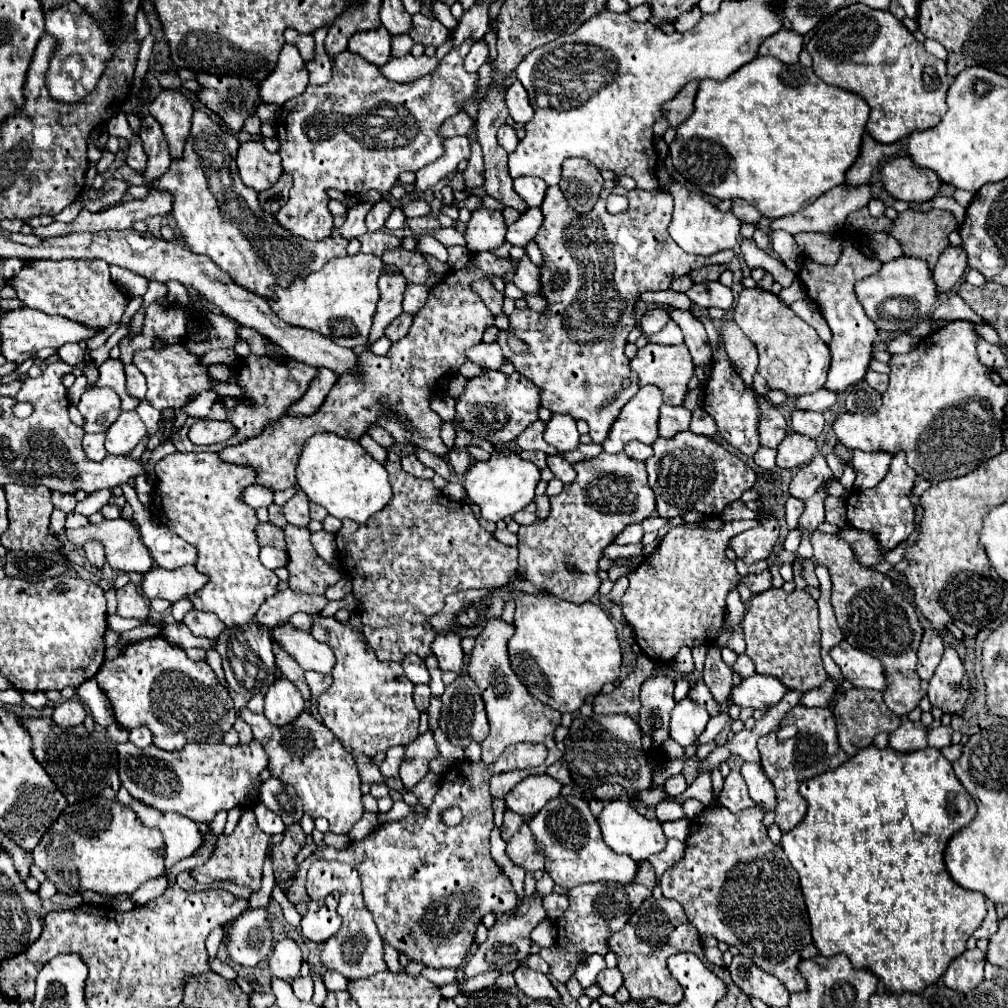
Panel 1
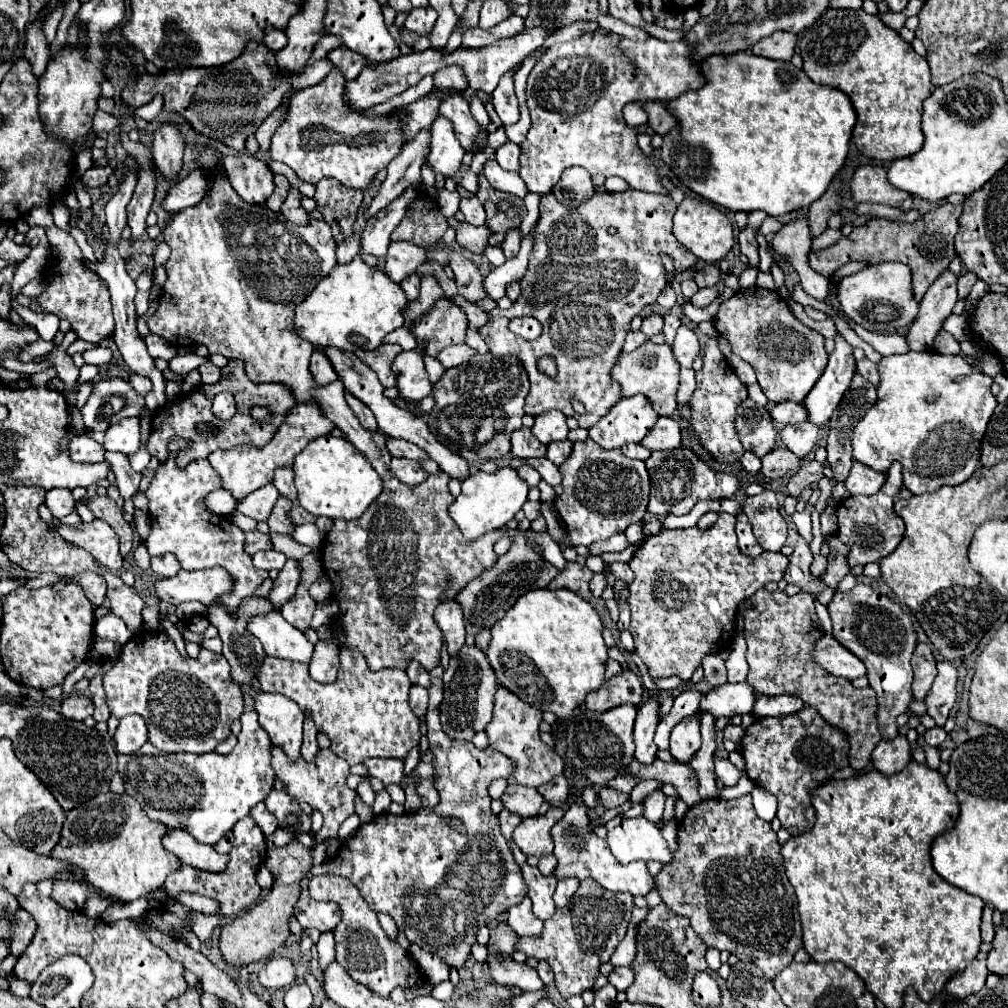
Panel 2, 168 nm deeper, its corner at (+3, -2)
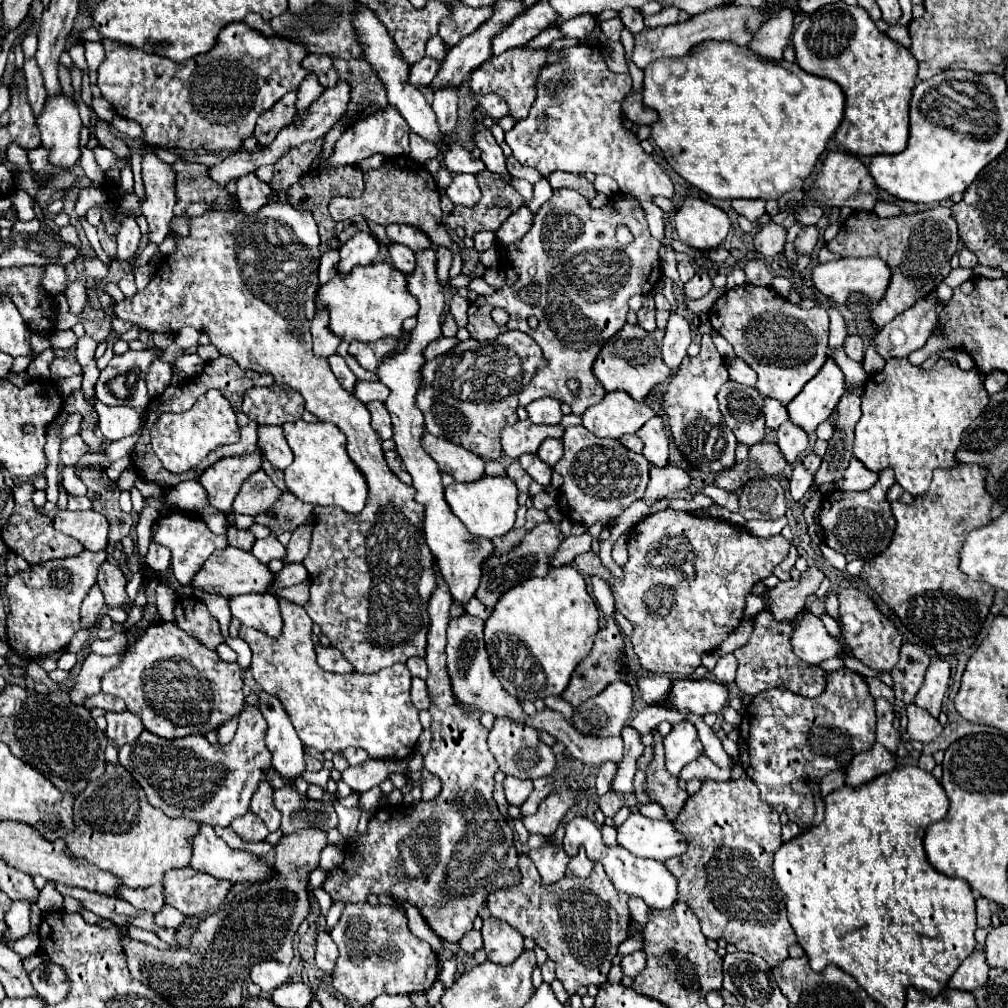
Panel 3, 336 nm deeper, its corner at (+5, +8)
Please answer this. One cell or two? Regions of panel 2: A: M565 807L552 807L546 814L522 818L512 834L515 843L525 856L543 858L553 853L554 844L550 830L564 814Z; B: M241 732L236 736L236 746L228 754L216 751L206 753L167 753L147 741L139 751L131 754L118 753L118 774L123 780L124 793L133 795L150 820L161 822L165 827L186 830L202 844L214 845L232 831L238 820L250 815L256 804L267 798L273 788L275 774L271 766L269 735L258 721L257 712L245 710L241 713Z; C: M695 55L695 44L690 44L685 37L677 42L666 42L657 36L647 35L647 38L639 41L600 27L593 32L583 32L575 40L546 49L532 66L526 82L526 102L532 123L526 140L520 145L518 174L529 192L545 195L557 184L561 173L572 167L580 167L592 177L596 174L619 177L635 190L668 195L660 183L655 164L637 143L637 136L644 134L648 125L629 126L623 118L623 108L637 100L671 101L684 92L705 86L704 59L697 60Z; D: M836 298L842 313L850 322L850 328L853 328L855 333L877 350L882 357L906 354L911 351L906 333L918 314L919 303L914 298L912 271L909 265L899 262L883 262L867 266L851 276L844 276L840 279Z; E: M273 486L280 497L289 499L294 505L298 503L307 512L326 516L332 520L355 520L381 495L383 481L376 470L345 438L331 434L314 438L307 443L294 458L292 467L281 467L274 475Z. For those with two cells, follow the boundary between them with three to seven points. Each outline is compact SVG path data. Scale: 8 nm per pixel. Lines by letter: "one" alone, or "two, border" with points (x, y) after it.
A: one
B: one
C: one
D: two, border (850, 322), (857, 323), (873, 332), (882, 334), (903, 333), (905, 335)
E: two, border (292, 467), (293, 485), (298, 502)

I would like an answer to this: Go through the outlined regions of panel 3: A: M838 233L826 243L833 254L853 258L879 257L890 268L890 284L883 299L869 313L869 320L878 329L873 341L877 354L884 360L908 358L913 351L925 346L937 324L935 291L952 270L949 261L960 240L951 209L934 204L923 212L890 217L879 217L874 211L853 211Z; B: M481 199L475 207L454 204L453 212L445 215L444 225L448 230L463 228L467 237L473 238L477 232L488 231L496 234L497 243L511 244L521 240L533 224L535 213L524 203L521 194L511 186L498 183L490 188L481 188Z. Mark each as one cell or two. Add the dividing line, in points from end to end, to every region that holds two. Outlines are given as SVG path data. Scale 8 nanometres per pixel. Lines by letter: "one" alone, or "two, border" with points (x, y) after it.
A: two, border (934, 293), (931, 292), (924, 298), (919, 299), (878, 329)
B: two, border (523, 204), (513, 211), (493, 232)

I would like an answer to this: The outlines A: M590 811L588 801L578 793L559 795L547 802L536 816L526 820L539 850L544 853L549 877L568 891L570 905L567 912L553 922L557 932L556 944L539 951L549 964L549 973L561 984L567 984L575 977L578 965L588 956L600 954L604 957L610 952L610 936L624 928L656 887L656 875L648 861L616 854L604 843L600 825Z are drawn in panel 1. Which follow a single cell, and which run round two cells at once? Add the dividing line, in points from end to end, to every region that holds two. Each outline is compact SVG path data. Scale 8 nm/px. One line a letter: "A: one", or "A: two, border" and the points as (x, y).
A: two, border (641, 861), (633, 882), (622, 883), (612, 880), (586, 882), (579, 883), (568, 891)

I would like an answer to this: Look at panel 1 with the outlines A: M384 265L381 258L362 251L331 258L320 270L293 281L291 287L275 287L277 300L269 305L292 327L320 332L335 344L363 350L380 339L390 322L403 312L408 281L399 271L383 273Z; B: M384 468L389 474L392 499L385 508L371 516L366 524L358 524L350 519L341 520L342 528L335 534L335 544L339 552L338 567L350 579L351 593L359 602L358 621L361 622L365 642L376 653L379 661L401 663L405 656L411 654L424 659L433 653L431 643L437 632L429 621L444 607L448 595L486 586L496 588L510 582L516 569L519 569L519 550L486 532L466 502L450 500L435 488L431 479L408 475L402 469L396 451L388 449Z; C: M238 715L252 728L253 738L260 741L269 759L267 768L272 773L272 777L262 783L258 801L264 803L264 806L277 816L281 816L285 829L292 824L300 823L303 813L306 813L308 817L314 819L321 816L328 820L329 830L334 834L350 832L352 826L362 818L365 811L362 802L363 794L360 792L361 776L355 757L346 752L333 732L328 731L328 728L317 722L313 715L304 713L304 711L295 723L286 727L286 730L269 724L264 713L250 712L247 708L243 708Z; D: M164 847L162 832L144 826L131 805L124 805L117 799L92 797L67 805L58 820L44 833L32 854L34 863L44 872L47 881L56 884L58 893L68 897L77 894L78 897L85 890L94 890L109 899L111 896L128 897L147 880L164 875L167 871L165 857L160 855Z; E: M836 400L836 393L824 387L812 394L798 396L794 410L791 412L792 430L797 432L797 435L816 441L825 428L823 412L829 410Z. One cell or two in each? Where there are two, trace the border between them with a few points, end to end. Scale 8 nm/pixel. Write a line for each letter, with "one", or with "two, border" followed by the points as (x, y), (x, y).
A: two, border (383, 273), (377, 279), (379, 299), (368, 334), (370, 343)
B: one
C: two, border (272, 777), (278, 777), (295, 790), (301, 799), (303, 812)
D: one
E: two, border (794, 409), (820, 411), (822, 413)

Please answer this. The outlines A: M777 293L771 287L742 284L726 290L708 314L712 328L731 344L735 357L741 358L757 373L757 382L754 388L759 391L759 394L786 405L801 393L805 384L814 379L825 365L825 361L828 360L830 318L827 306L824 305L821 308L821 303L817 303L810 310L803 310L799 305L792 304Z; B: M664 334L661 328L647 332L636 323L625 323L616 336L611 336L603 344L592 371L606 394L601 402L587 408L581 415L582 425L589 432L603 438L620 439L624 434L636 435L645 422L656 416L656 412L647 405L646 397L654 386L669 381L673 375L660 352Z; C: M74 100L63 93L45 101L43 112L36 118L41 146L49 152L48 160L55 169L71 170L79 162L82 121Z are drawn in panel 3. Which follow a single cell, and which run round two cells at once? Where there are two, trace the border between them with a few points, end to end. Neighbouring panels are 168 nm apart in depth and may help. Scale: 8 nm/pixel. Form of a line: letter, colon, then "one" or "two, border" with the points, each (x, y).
A: one
B: two, border (606, 393), (615, 390), (626, 391), (637, 401), (645, 402)
C: one

